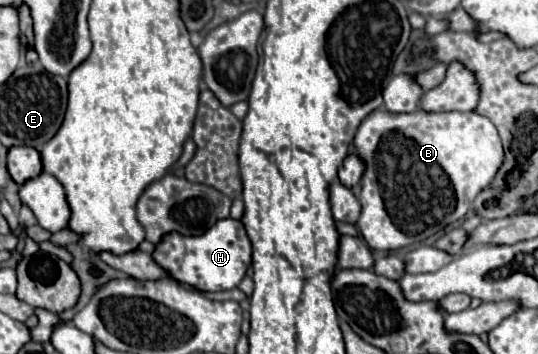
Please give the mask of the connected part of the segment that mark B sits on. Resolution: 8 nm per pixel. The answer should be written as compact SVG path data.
M376 109L358 127L354 145L356 153L366 163L360 191L362 213L356 225L368 247L374 251L392 251L426 241L428 237L442 231L446 225L464 219L468 209L472 207L474 197L486 185L490 185L504 159L502 141L496 127L488 117L482 117L476 111L422 113L418 109L408 115L394 115L386 113L384 109Z

